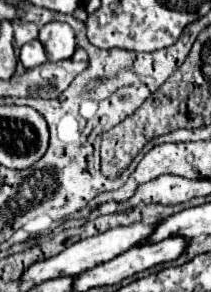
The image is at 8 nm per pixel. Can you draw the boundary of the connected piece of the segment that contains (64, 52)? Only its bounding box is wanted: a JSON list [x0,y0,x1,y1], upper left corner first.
[39,22,75,60]

